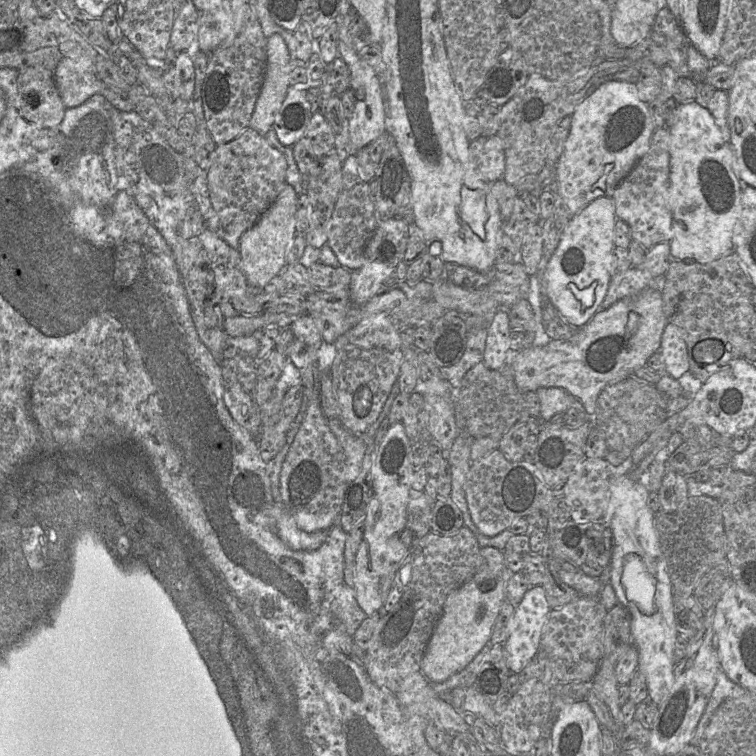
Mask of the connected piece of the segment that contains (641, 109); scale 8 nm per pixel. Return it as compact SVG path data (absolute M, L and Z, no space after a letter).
M619 80L604 82L576 107L563 152L556 163L555 194L564 200L571 216L598 197L612 196L619 183L649 150L655 130L648 105L640 98L634 83Z

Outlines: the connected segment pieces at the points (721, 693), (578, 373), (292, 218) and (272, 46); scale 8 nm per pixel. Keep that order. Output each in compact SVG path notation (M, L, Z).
M719 670L716 676L716 684L711 693L704 713L702 714L694 735L690 741L690 745L698 745L710 719L719 707L719 705L727 699L738 698L747 692L745 688L731 681L725 672Z
M649 288L636 297L621 299L606 309L599 309L590 322L578 328L568 339L550 340L544 346L532 345L513 352L508 364L514 382L521 392L537 391L543 387L562 388L578 399L587 415L593 417L601 391L608 385L633 377L633 373L645 366L649 357L660 350L662 334L667 323L662 292Z
M285 184L272 205L240 239L242 270L250 286L264 288L277 278L287 265L286 256L296 234L299 194Z
M273 34L267 39L265 76L249 123L261 135L265 136L273 128L290 87L290 73L288 47L279 34Z

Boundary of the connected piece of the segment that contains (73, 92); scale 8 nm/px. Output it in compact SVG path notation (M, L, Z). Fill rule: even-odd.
M65 57L54 70L54 82L66 109L85 103L95 94L101 94L105 85L94 73L94 63L89 57Z

